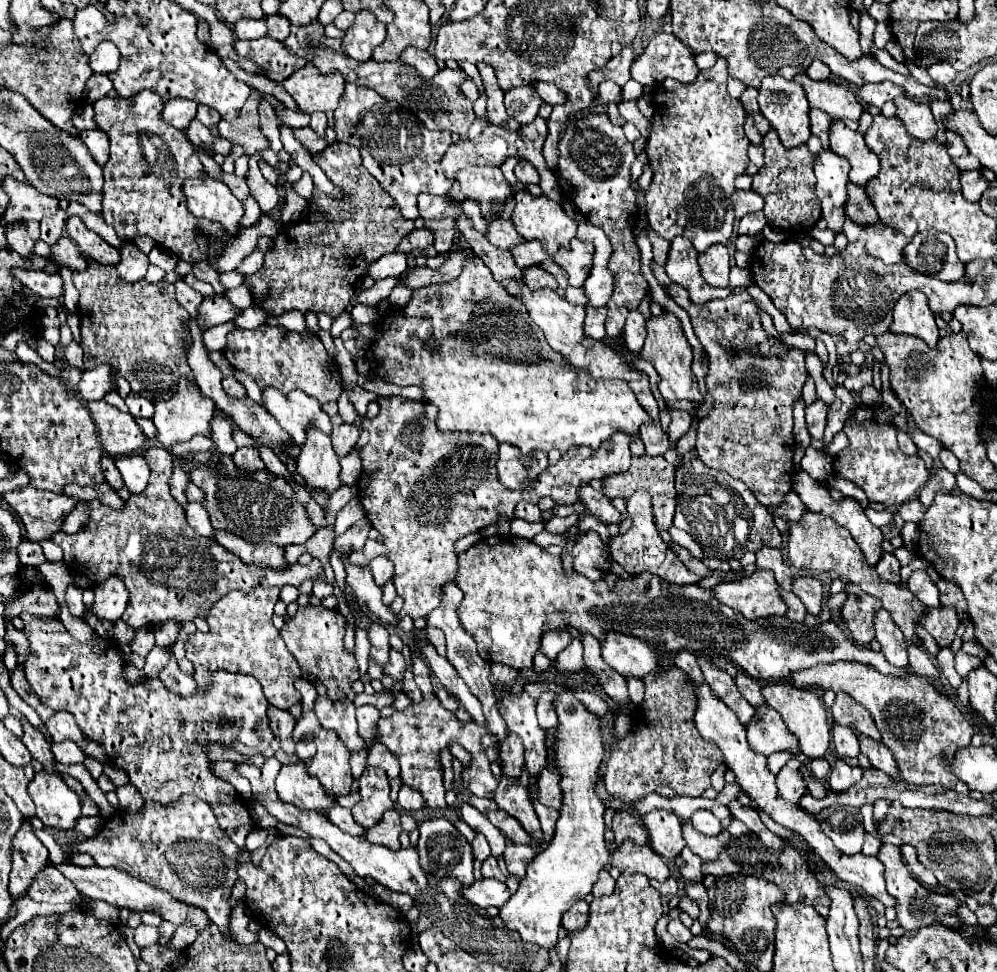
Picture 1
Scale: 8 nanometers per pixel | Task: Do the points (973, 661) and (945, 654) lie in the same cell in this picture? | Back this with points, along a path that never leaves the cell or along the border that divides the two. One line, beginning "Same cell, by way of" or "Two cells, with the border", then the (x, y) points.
Two cells, with the border (955, 653), (955, 670), (963, 678)

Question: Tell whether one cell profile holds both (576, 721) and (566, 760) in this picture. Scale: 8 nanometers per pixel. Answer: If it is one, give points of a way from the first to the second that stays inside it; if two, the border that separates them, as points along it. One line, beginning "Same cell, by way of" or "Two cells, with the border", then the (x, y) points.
Same cell, by way of (580, 742)

